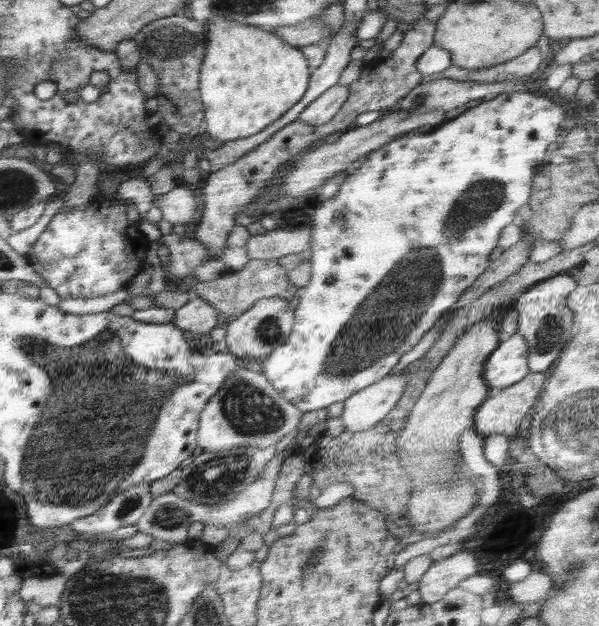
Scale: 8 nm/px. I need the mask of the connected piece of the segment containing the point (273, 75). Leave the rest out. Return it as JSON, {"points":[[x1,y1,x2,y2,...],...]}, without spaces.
{"points":[[223,20,207,21,207,51,198,77,200,101,204,105,203,126,206,138,216,143,250,138,278,122,285,111,294,107,308,89,312,71,300,48,291,47,276,35,258,26,239,25]]}

